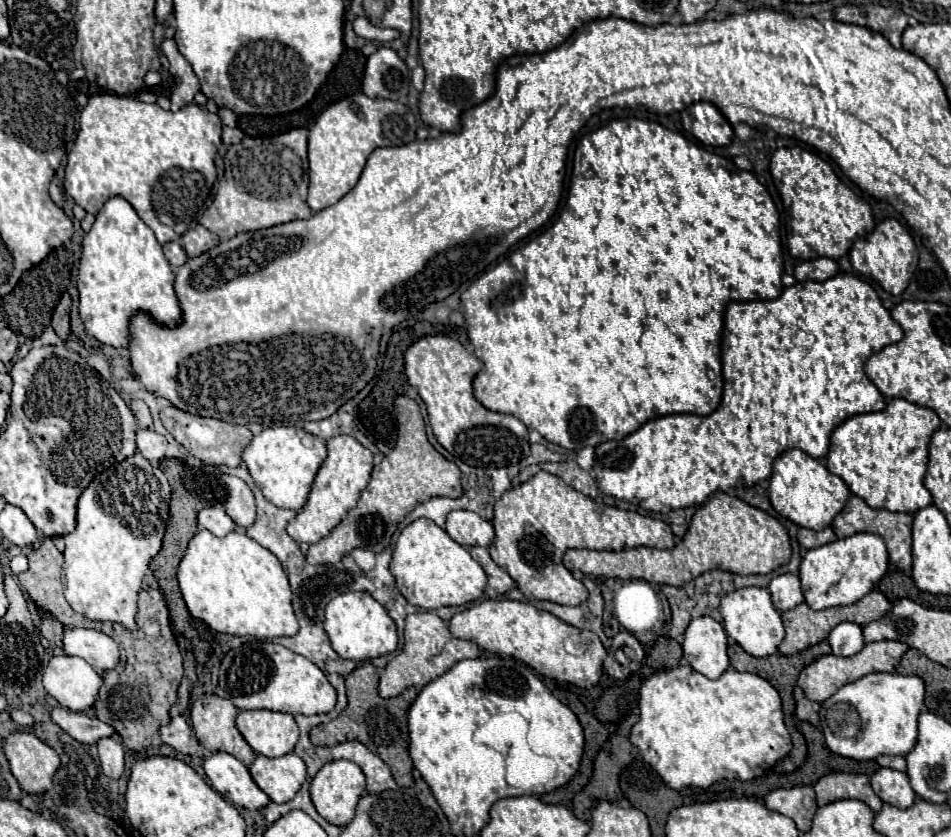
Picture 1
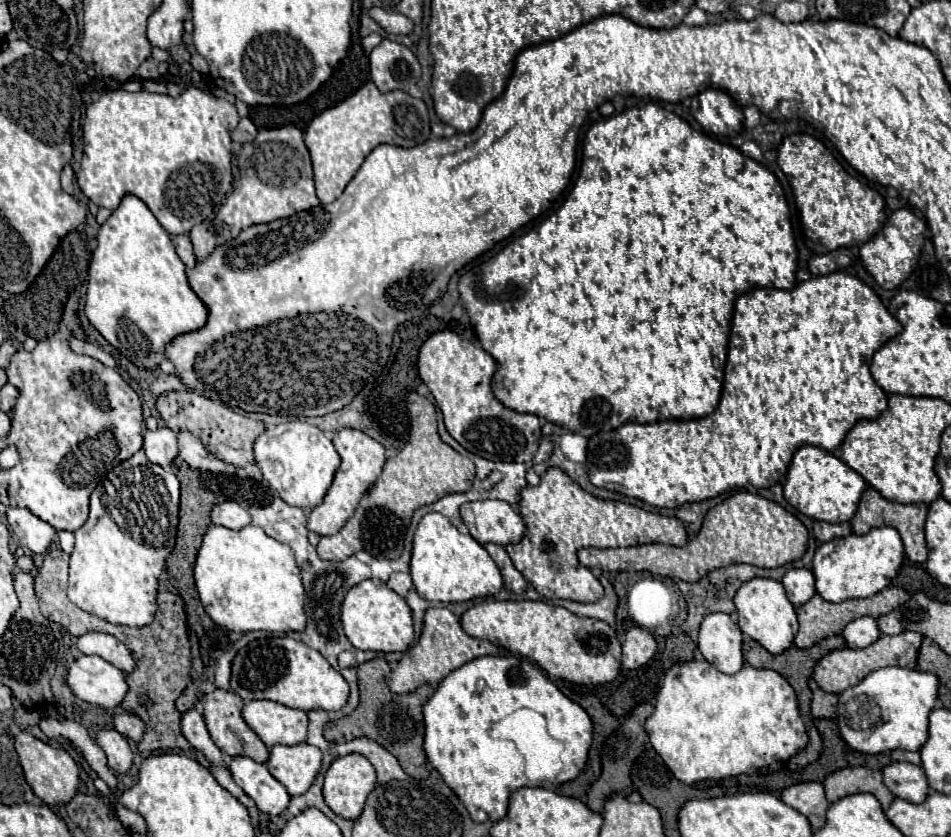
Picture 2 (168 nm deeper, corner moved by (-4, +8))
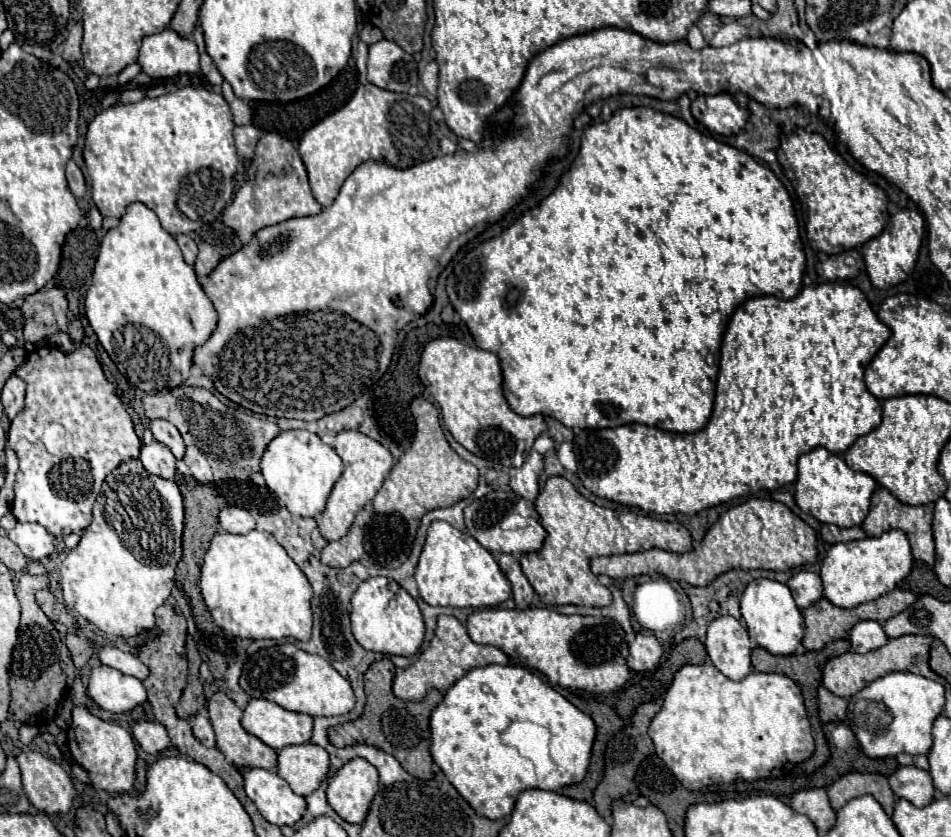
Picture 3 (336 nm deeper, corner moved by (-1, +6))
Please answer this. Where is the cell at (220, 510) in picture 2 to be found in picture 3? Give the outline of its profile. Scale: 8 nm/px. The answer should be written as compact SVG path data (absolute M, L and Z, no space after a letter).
M227 506L219 513L219 525L227 533L249 533L255 529L255 519L245 509Z

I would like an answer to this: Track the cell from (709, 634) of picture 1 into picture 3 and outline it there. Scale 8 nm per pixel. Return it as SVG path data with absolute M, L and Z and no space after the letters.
M717 617L707 629L705 647L713 665L729 679L741 681L753 671L747 629L735 617Z

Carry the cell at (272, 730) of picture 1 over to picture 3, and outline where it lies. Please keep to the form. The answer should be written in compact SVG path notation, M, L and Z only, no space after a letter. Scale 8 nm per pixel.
M251 699L245 707L243 729L263 743L281 751L287 745L309 743L313 717L305 713L293 713L269 699Z

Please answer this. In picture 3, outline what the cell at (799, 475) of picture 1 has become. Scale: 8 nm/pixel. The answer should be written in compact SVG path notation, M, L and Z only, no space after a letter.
M817 447L799 459L799 473L795 481L795 501L801 511L811 513L821 523L833 523L837 527L855 527L861 525L867 517L871 495L877 487L877 481L861 471L853 471L847 463L827 451L825 447Z

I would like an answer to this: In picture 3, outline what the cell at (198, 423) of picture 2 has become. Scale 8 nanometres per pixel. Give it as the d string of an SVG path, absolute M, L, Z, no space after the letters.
M181 385L175 391L165 391L159 395L143 395L141 399L145 415L149 419L165 419L173 423L183 441L185 441L185 457L191 477L205 483L219 481L247 481L253 473L259 471L259 461L271 443L279 435L279 425L267 419L259 419L253 413L245 413L239 409L231 409L221 403L211 391L203 387L187 387Z

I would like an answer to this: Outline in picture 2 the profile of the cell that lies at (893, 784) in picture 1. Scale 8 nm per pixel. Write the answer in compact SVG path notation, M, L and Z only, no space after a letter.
M900 761L890 763L882 771L884 785L892 791L892 795L910 801L910 803L922 803L928 795L928 783L926 775L918 765Z

